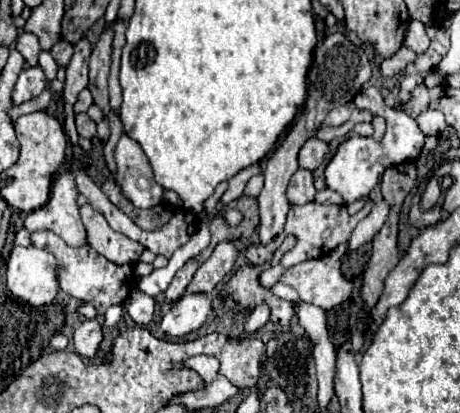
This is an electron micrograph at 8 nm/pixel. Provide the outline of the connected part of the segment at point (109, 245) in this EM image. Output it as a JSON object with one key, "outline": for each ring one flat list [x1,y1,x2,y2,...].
{"outline":[[84,205,80,209,82,223,88,233,88,243,104,255,108,261,116,265,136,265,140,261,140,255,144,247,132,239,128,239,122,233,116,233,110,229,108,221,94,211,90,205]]}

